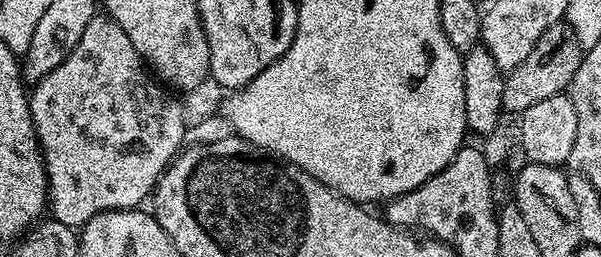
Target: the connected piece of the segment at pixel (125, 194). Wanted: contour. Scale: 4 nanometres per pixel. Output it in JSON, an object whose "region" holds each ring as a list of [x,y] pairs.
{"region":[[[97,16],[89,20],[77,48],[53,72],[34,83],[29,94],[31,119],[47,169],[49,214],[54,221],[81,228],[101,212],[133,210],[152,197],[164,170],[175,161],[187,137],[189,123],[183,115],[183,104],[174,96],[166,85],[156,81],[129,36],[112,18]]]}

